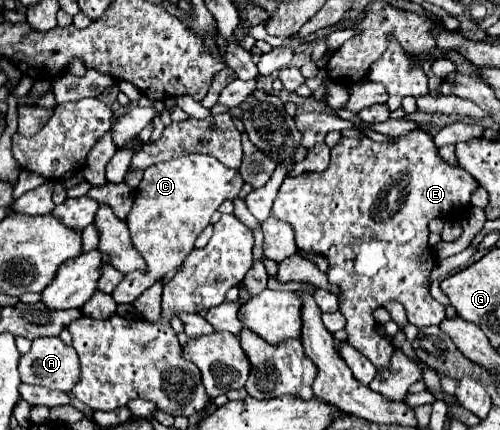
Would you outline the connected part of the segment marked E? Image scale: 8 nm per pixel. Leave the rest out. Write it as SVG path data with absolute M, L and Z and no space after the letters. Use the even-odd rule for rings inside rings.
M416 128L416 130L412 130L410 134L406 134L406 136L400 136L396 142L392 142L392 144L378 144L378 142L374 142L374 140L370 140L370 138L362 138L362 140L356 140L356 138L342 138L334 148L332 148L332 162L330 162L330 166L328 166L328 170L324 170L324 172L304 172L304 174L300 174L300 176L286 176L284 178L284 182L282 182L282 186L280 186L280 190L278 190L278 196L276 196L276 200L274 200L274 206L272 206L272 216L276 216L278 220L284 220L284 222L288 222L288 224L292 224L292 228L296 230L296 244L298 244L298 248L300 250L304 250L304 252L316 252L318 256L324 256L326 260L328 260L328 272L326 272L326 276L328 276L328 282L330 284L334 284L334 286L338 286L338 300L340 300L340 312L344 314L344 318L346 318L346 334L348 334L348 344L350 346L354 346L358 352L362 352L374 366L376 366L376 370L382 370L382 368L388 368L388 364L390 364L390 358L392 358L392 354L394 354L394 346L392 346L392 342L386 338L386 336L382 336L382 334L378 334L376 332L376 320L374 320L374 310L376 308L380 308L380 306L384 306L384 304L388 304L388 302L398 301L400 304L404 304L404 308L406 310L407 318L410 323L418 327L419 329L426 326L432 325L440 325L440 322L446 318L446 314L444 314L444 306L440 304L440 302L436 302L432 296L430 296L430 292L428 292L428 276L430 276L430 272L432 272L432 268L434 268L434 264L436 264L436 258L434 258L434 250L430 248L430 244L428 244L428 222L432 220L432 218L448 218L448 214L452 214L452 216L456 216L458 214L458 210L460 210L460 214L466 214L468 210L470 210L470 206L472 206L472 202L470 202L470 198L472 198L472 192L476 192L478 190L478 182L476 182L476 178L472 178L462 166L450 166L448 162L444 162L440 156L438 156L438 148L434 146L434 142L432 142L432 136L430 134L426 134L424 130L420 130L420 128Z

